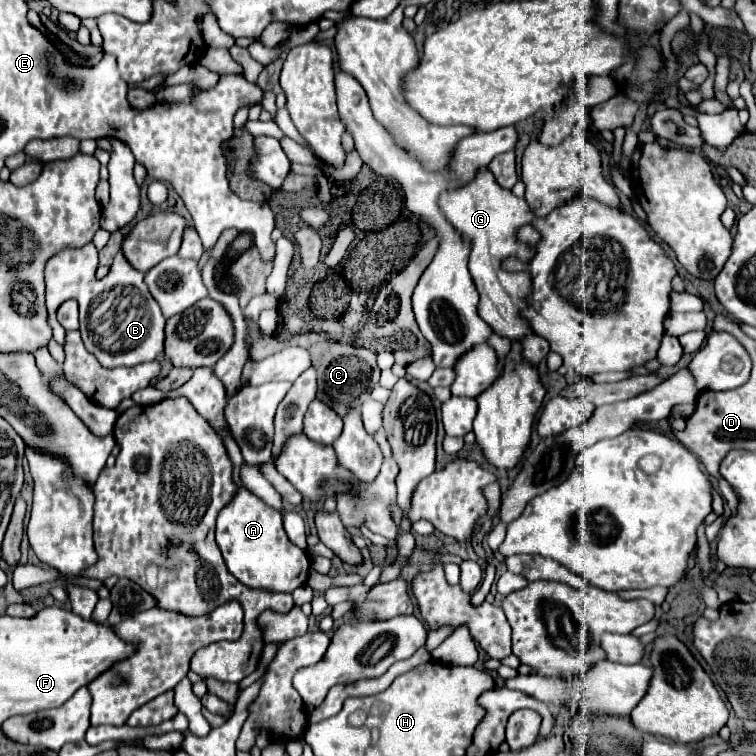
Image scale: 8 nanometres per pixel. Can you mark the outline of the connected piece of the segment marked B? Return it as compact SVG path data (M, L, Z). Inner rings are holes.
M92 244L84 246L82 252L64 250L48 260L46 282L52 276L52 286L46 284L46 306L53 338L61 346L64 345L66 330L56 320L56 310L62 302L74 298L79 306L80 334L84 346L100 362L104 362L104 366L136 366L156 360L164 352L166 318L162 316L158 302L150 296L148 286L144 284L144 274L128 264L114 264L106 278L97 279L96 268L98 252ZM48 288L52 288L52 294L48 294Z

